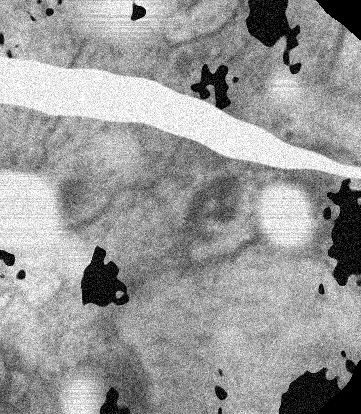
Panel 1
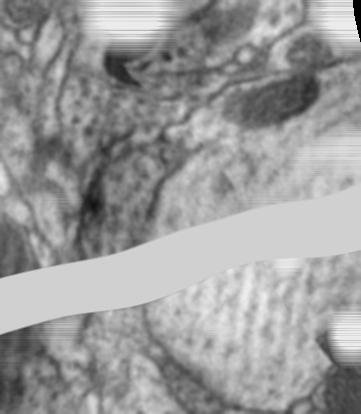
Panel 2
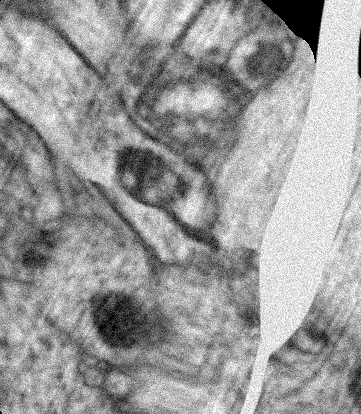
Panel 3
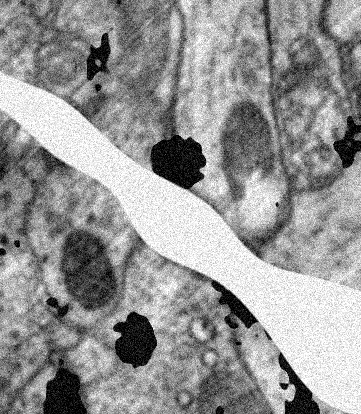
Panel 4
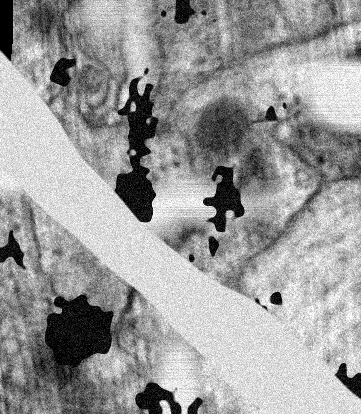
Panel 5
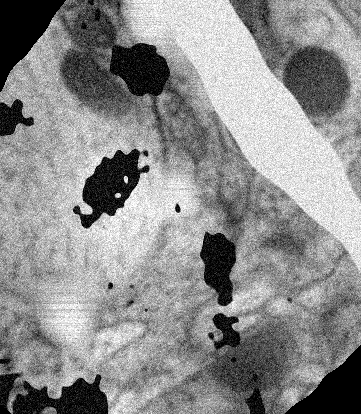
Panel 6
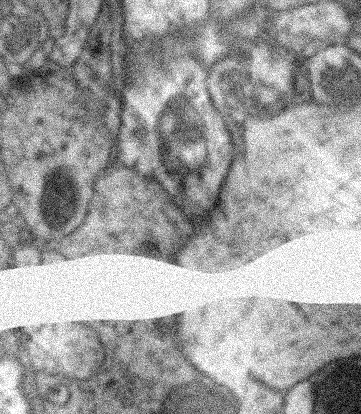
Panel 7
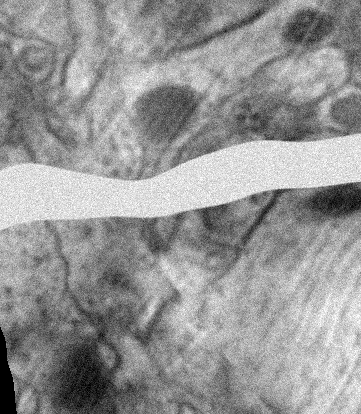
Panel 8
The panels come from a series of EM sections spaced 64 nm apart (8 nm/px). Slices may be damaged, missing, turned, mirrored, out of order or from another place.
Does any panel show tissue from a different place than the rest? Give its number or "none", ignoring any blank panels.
none

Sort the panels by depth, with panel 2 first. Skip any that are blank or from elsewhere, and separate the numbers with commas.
2, 6, 8, 5, 1, 7, 3, 4

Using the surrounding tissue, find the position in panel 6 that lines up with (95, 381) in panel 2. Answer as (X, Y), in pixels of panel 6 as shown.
(138, 378)

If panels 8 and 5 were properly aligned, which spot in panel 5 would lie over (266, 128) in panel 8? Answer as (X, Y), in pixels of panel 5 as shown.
(320, 163)

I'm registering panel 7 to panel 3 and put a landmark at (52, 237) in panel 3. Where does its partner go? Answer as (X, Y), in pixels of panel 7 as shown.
(53, 79)

